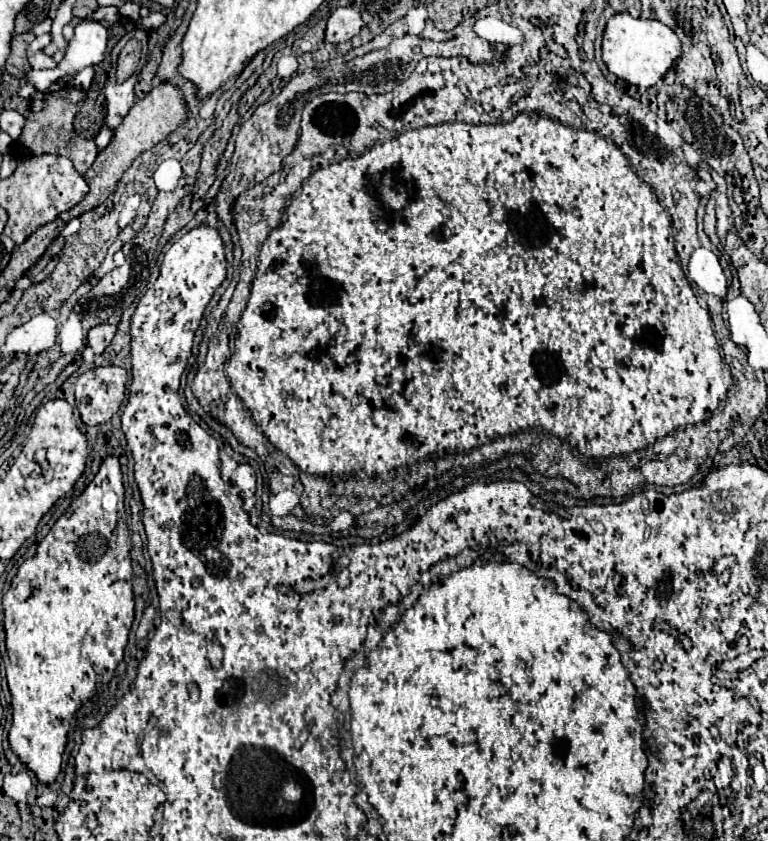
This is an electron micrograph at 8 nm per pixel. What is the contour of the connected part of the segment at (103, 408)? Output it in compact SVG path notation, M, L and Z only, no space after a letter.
M96 367L76 381L76 407L88 427L102 425L120 409L128 373L122 367Z

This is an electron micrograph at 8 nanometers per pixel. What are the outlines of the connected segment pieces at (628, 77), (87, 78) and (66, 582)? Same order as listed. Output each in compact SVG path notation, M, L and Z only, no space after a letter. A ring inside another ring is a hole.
M616 13L608 19L602 37L602 59L610 73L636 87L652 87L666 75L680 55L678 37L660 21L636 19L630 13Z
M88 67L88 69L80 71L80 73L72 79L72 87L80 89L80 91L88 91L88 89L90 89L90 83L92 83L92 77L94 77L94 69Z
M106 457L94 481L72 501L66 512L54 523L50 533L40 541L36 555L20 565L10 591L2 599L6 653L10 661L6 679L12 693L14 711L8 739L20 761L24 761L44 785L50 785L60 773L62 753L74 711L80 707L82 699L92 695L96 683L110 681L116 665L124 657L124 647L128 643L128 633L135 617L130 547L132 541L126 527L122 469L116 457ZM106 495L114 495L114 505L108 509L104 503ZM22 579L30 581L34 587L26 601L18 601L14 597L14 587Z

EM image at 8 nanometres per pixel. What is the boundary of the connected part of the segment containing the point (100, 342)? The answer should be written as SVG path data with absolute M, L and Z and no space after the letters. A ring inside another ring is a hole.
M100 323L88 331L88 345L94 349L94 353L100 355L112 343L114 333L116 333L116 325Z

